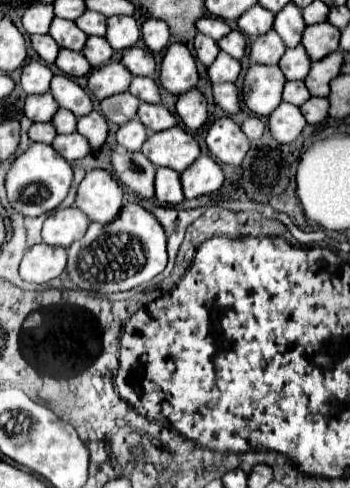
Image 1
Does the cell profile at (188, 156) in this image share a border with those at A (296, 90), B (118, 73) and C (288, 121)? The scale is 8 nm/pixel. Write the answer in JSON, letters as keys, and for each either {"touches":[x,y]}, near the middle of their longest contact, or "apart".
{"A":"apart","B":"apart","C":"apart"}

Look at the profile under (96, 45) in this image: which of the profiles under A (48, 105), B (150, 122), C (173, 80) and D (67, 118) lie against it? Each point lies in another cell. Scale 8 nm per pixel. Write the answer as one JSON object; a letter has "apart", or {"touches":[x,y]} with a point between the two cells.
{"A":"apart","B":"apart","C":"apart","D":"apart"}

